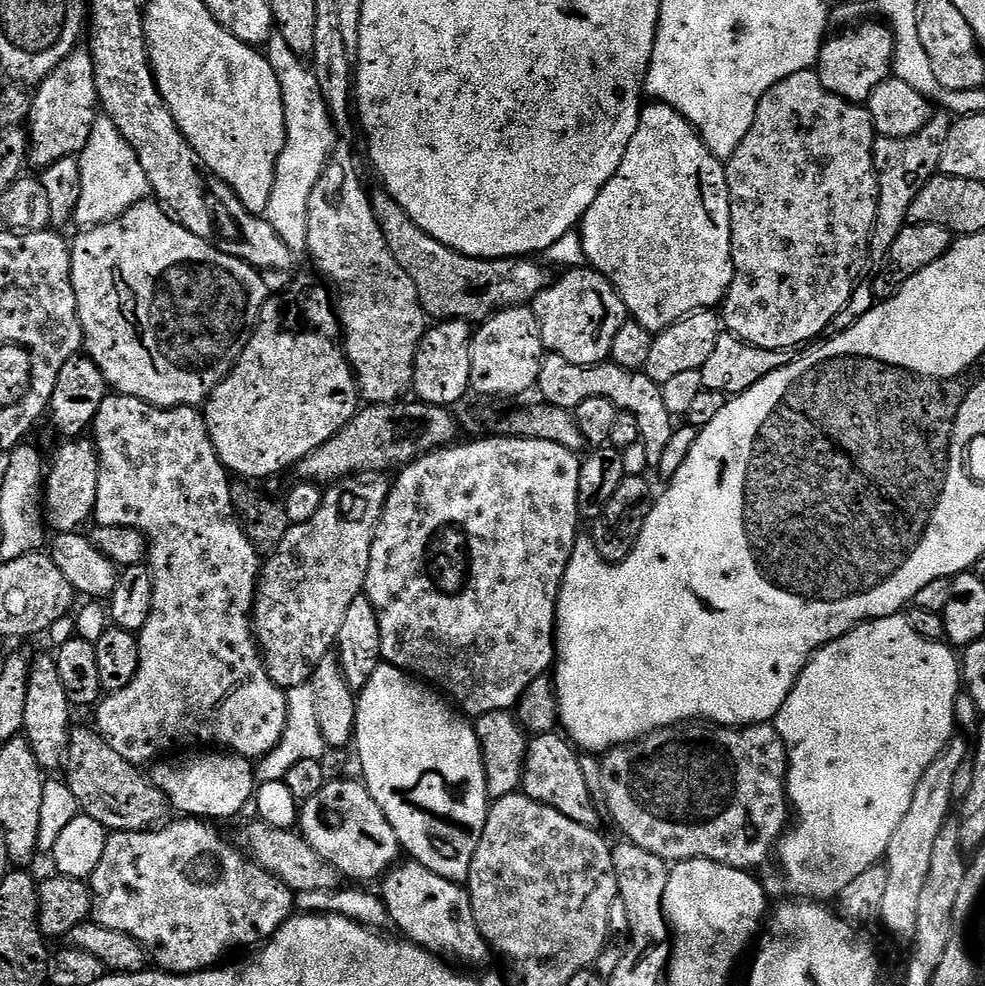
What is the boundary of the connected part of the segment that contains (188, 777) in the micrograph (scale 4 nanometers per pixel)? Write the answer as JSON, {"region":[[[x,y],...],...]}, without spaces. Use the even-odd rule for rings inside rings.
{"region":[[[204,750],[197,760],[185,764],[160,762],[151,769],[150,778],[177,813],[188,818],[207,818],[209,821],[224,820],[236,816],[244,807],[249,807],[258,781],[254,764],[249,757],[238,756],[228,750]],[[156,768],[156,769],[155,769]],[[209,816],[209,817],[208,817]]]}

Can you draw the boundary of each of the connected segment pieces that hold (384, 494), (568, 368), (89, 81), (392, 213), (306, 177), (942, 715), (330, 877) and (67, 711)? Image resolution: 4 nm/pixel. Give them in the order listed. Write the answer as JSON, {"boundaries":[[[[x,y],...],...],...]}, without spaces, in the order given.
{"boundaries":[[[[384,474],[353,476],[350,480],[331,485],[325,491],[324,505],[318,514],[314,514],[310,522],[291,525],[286,538],[282,538],[276,551],[267,557],[268,562],[266,560],[259,573],[256,590],[254,631],[265,669],[278,687],[285,690],[305,687],[322,658],[335,649],[346,610],[350,610],[350,602],[354,602],[354,598],[364,591],[366,574],[370,570],[370,550],[388,501],[389,487],[389,477]]],[[[545,355],[542,370],[536,383],[539,399],[545,404],[574,410],[588,398],[604,398],[614,404],[621,413],[628,413],[637,420],[639,439],[646,446],[648,457],[655,457],[666,450],[674,431],[673,413],[666,410],[664,389],[646,375],[643,370],[631,372],[611,362],[594,366],[574,366],[561,356]]],[[[77,46],[35,89],[26,121],[28,164],[43,170],[67,156],[79,157],[86,142],[90,142],[90,130],[97,115],[92,54],[87,47]]],[[[373,191],[370,197],[374,218],[390,254],[394,254],[398,266],[402,266],[402,270],[410,276],[410,282],[414,282],[424,315],[433,321],[467,320],[469,324],[479,326],[495,312],[531,305],[537,294],[550,283],[550,276],[534,264],[533,259],[483,260],[477,256],[464,256],[430,238],[430,234],[426,234],[426,230],[416,225],[406,210],[394,202],[389,192]]],[[[275,28],[268,39],[266,55],[282,86],[287,139],[276,163],[274,187],[264,217],[287,248],[294,254],[300,254],[307,249],[308,243],[309,196],[331,157],[335,128],[332,127],[328,107],[321,96],[315,71],[303,57],[294,54],[281,32]]],[[[904,614],[867,620],[842,638],[825,644],[812,655],[774,721],[774,727],[788,751],[788,802],[794,813],[794,828],[796,824],[796,832],[789,831],[779,841],[778,856],[780,852],[780,864],[784,867],[784,876],[788,879],[789,886],[800,895],[797,897],[808,902],[835,901],[840,892],[846,890],[846,886],[850,886],[854,878],[858,878],[858,874],[866,874],[866,870],[877,867],[887,857],[890,838],[894,838],[894,830],[898,830],[902,818],[906,818],[906,812],[910,810],[914,798],[914,790],[922,774],[926,774],[930,762],[938,758],[940,751],[947,746],[949,740],[953,739],[957,731],[955,700],[961,692],[962,664],[957,653],[947,643],[927,640],[921,638],[919,634],[914,634],[914,629]]],[[[253,819],[253,824],[248,824],[240,832],[238,844],[241,849],[259,866],[265,868],[270,875],[277,876],[286,887],[292,889],[293,893],[313,892],[314,890],[332,890],[341,883],[342,877],[336,871],[335,866],[328,864],[325,860],[304,841],[299,831],[293,829],[276,829],[272,825],[265,824],[263,820]]],[[[51,655],[33,659],[28,666],[26,714],[22,735],[31,744],[34,758],[38,758],[38,766],[43,768],[45,773],[52,774],[55,773],[52,772],[55,768],[65,767],[70,725],[73,723],[71,711],[73,712],[73,709],[68,703],[66,689],[62,687],[62,678],[58,678],[55,659]]]]}

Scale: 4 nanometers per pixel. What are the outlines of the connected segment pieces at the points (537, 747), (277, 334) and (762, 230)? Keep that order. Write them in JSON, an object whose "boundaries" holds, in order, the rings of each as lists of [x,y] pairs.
{"boundaries":[[[[559,731],[532,736],[528,741],[528,753],[524,763],[522,792],[534,802],[550,806],[558,810],[558,814],[566,814],[566,818],[574,818],[574,822],[582,826],[599,829],[601,809],[590,794],[590,786],[586,786],[585,765],[580,764],[579,755],[581,753],[572,741]]],[[[288,292],[285,296],[269,295],[268,301],[264,303],[264,309],[260,315],[260,320],[256,324],[256,333],[250,338],[246,350],[240,356],[238,363],[232,367],[232,373],[215,388],[208,396],[202,408],[202,415],[208,423],[208,433],[214,442],[214,450],[220,455],[220,461],[228,469],[233,477],[243,478],[248,482],[260,482],[267,476],[276,476],[279,472],[291,469],[306,454],[318,450],[322,442],[334,438],[342,426],[346,426],[358,411],[358,389],[356,387],[356,375],[352,372],[352,367],[348,364],[348,357],[344,355],[344,345],[342,343],[342,329],[340,318],[336,314],[333,301],[324,292]]],[[[814,70],[790,74],[790,78],[782,78],[782,82],[770,86],[770,90],[762,94],[756,107],[754,122],[750,130],[746,130],[746,138],[742,138],[742,142],[726,162],[732,223],[732,261],[736,267],[736,279],[732,281],[730,290],[724,297],[722,324],[731,335],[737,336],[745,344],[783,352],[796,350],[799,344],[808,344],[815,336],[825,335],[828,332],[830,322],[834,322],[837,314],[850,302],[853,292],[857,291],[861,283],[860,275],[864,272],[864,263],[868,260],[868,248],[870,249],[872,244],[878,210],[878,182],[872,161],[872,147],[877,138],[878,133],[872,124],[867,107],[852,104],[848,100],[830,94],[826,86],[822,86]]]]}

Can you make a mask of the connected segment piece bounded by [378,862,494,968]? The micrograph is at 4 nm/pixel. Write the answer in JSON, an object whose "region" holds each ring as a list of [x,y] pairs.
{"region":[[[397,863],[383,877],[381,888],[378,888],[389,921],[400,927],[399,935],[456,966],[469,964],[472,968],[480,968],[488,959],[493,959],[492,947],[486,938],[482,938],[478,922],[474,922],[474,906],[470,906],[467,887],[455,880],[442,878],[421,864],[407,863]]]}

